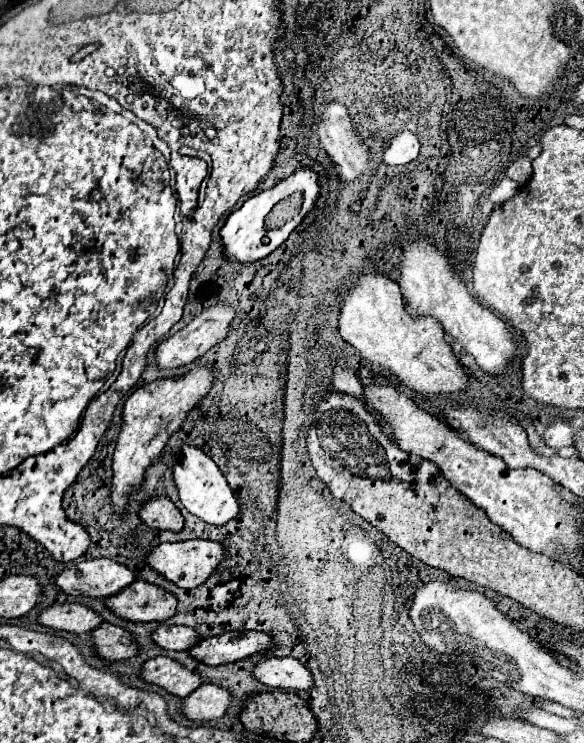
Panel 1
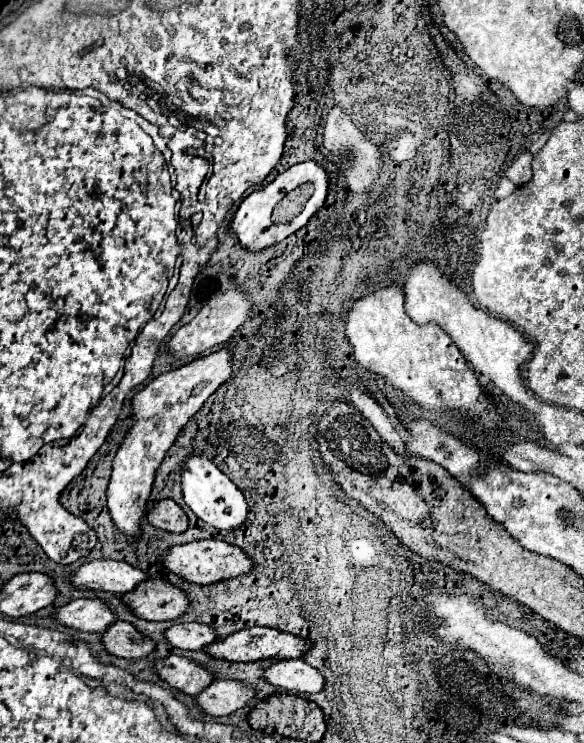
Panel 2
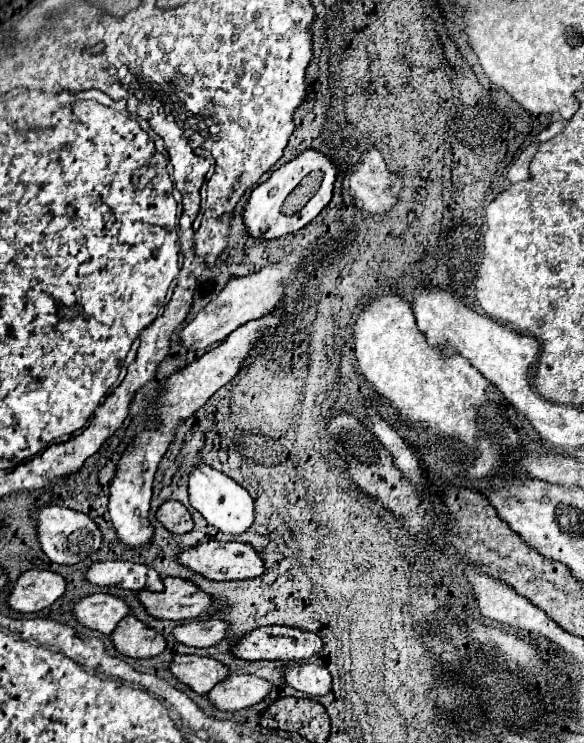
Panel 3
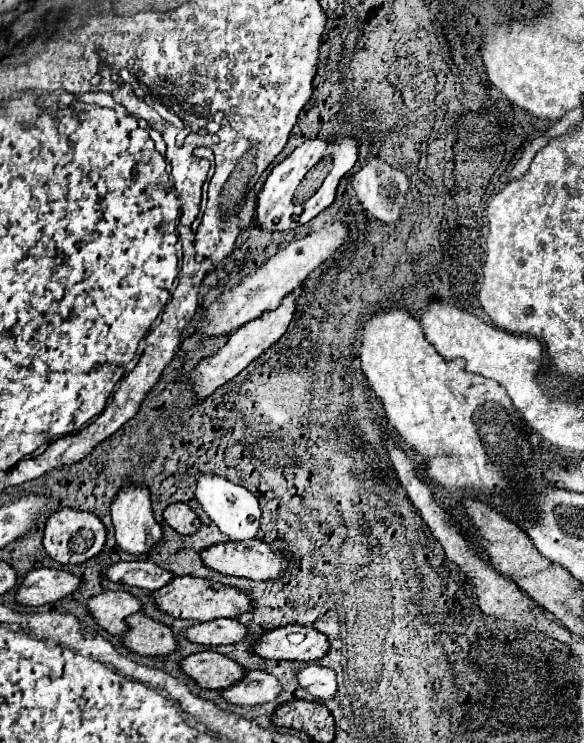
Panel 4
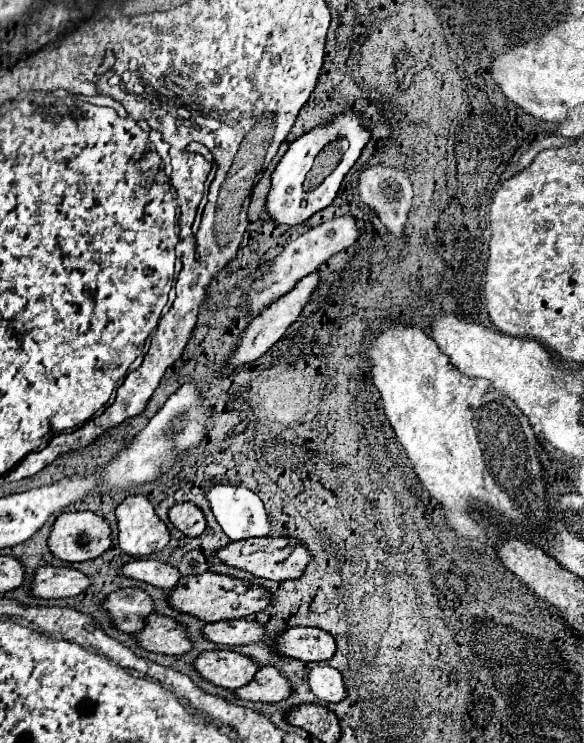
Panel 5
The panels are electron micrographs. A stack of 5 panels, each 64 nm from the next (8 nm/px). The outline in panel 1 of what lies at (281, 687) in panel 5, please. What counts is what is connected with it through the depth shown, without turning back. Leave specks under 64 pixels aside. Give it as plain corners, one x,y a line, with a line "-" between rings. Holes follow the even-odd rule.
200,684
192,694
182,700
182,714
188,720
206,722
220,718
230,706
230,694
216,684

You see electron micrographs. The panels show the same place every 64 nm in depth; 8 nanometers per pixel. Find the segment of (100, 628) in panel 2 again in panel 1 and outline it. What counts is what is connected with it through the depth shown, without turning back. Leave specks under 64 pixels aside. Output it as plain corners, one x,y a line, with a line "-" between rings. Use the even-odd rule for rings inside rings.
54,604
38,614
38,624
54,630
82,634
102,624
102,618
82,604

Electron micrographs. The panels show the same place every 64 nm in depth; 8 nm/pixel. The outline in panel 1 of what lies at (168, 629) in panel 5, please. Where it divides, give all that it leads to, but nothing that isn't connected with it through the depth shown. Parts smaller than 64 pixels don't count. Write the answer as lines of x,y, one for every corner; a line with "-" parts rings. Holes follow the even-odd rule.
104,622
98,628
94,628
90,634
92,634
92,644
96,654
108,662
124,660
124,658
136,656
138,652
136,646
132,644
130,632
124,628

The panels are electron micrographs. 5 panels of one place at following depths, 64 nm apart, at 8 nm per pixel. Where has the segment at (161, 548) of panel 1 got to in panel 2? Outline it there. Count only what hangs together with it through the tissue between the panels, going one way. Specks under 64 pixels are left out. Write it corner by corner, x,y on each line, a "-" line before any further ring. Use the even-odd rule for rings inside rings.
216,538
172,546
166,550
166,554
160,558
160,562
168,572
180,576
184,582
190,582
190,584
212,584
212,582
218,582
224,578
248,574
248,570
252,570
252,562
248,560
248,556
244,552
240,552
240,548
236,548
228,542
216,540

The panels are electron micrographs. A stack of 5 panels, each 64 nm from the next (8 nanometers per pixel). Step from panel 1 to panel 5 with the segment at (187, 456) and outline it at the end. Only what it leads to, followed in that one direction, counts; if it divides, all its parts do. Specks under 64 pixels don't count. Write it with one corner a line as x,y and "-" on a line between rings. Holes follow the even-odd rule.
214,484
206,490
206,500
216,522
230,540
268,536
270,520
262,500
244,486

